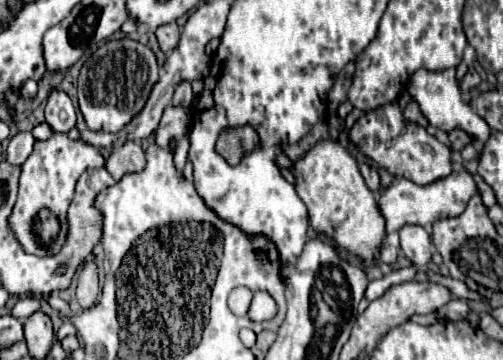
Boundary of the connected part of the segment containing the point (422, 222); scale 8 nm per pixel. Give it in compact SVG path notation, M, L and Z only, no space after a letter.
M465 169L453 170L449 176L439 178L427 186L419 186L411 180L395 180L387 190L381 192L379 208L387 222L387 232L395 232L403 224L419 224L419 226L429 228L433 222L441 218L459 216L465 210L467 200L475 194L477 194L477 184L473 176Z

